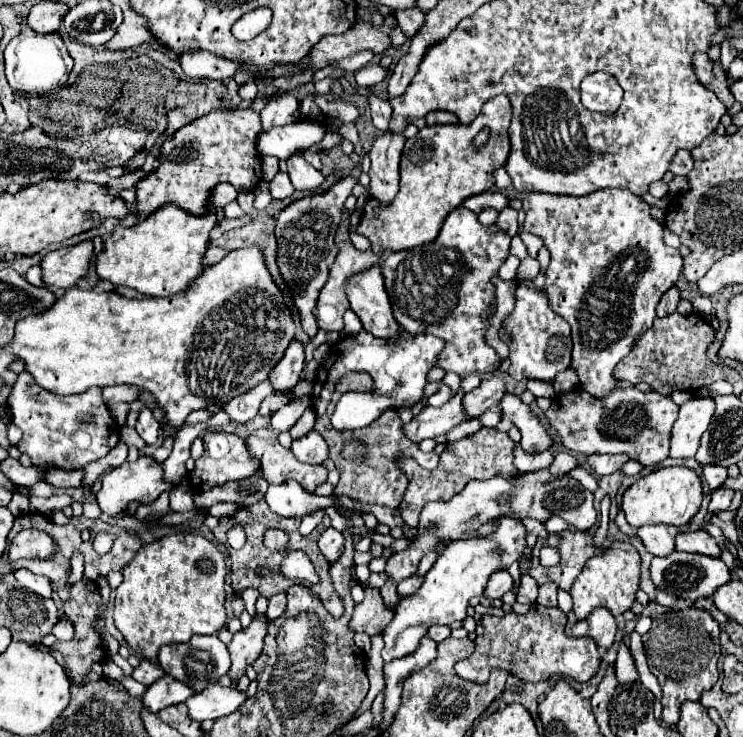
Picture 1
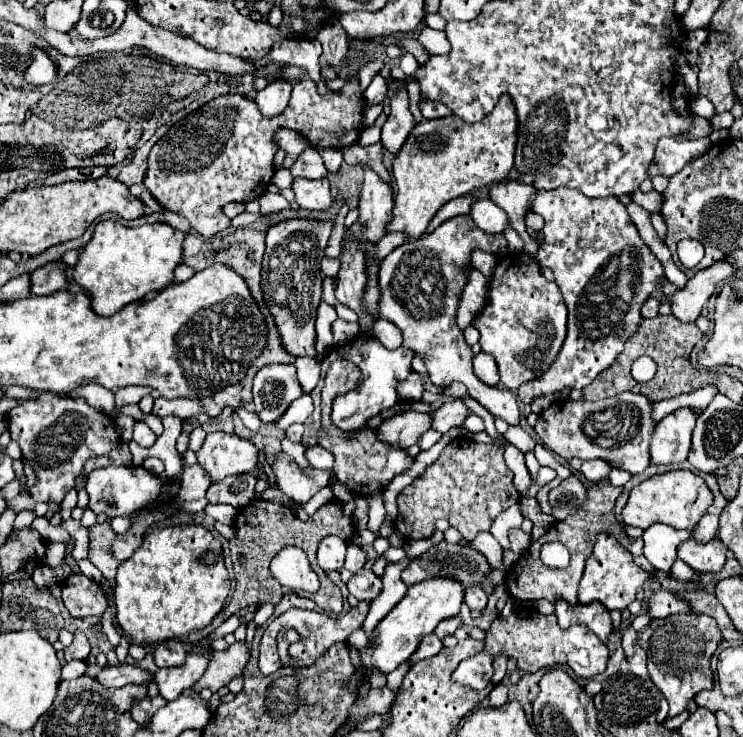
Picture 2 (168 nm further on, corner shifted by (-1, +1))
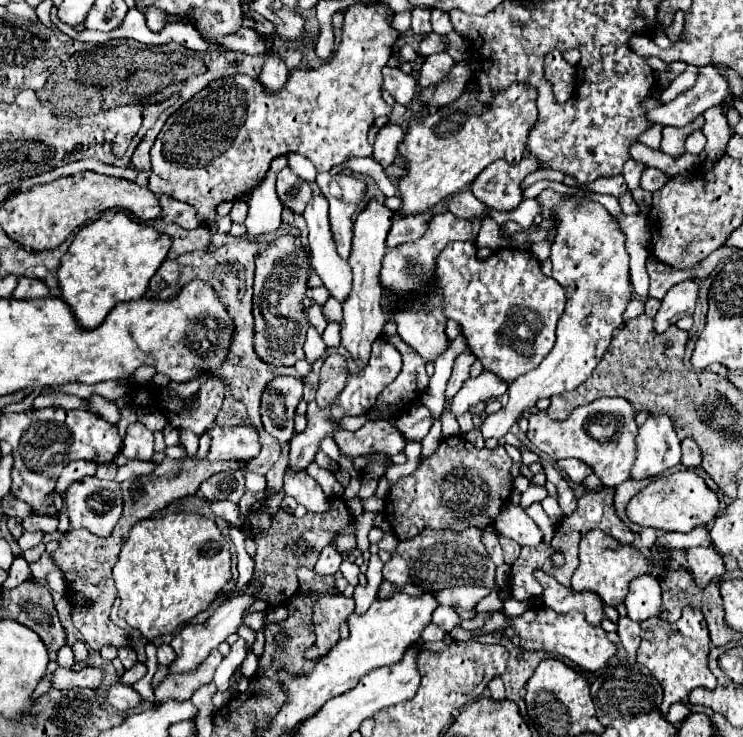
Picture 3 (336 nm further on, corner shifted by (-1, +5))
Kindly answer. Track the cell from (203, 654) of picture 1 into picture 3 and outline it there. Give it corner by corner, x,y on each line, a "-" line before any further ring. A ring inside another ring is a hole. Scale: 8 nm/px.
168,644
158,646
158,664
168,666
168,664
174,662
174,658
176,658
176,652
174,652
172,646
168,646

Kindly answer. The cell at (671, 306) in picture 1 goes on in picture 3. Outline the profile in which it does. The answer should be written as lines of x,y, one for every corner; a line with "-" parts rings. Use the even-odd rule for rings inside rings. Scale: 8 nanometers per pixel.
632,298
632,300
628,302
628,308
624,310
624,322
628,322
628,320
632,320
632,318
640,316
642,312
644,312
644,300

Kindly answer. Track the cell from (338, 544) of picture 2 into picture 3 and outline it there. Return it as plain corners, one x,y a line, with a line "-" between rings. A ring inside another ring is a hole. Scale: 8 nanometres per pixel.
326,546
326,548
322,550
316,566
314,566
314,572
320,574
320,576
336,574
338,568
340,568
340,562
342,562
342,558
340,558
340,554
336,552
336,548
334,548
334,546

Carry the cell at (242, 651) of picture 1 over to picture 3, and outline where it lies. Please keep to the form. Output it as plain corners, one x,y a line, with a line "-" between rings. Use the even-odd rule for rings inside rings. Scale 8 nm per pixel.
212,650
210,656
204,660
204,664
200,664
200,668
196,668
196,672
180,672
180,676
172,676
168,674
154,690
156,702
164,702
164,700
190,700
192,692
202,686
208,684
220,664
222,656
218,650

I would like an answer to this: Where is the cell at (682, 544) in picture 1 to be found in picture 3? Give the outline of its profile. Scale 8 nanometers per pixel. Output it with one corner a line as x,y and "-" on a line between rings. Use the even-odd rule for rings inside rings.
712,546
690,548
686,552
686,558
688,558
688,568
698,588
704,588
710,582
720,582
724,574
724,560

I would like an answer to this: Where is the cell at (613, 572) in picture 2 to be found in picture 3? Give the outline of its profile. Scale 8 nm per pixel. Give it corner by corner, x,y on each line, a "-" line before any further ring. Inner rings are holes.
592,530
580,540
580,566
576,568
576,572
572,576
572,588
578,592
582,592
582,590
596,592
604,604
618,606
624,602
630,582
634,578
646,574
648,566
650,566
648,558
634,544
620,544
612,536
608,536
600,530

